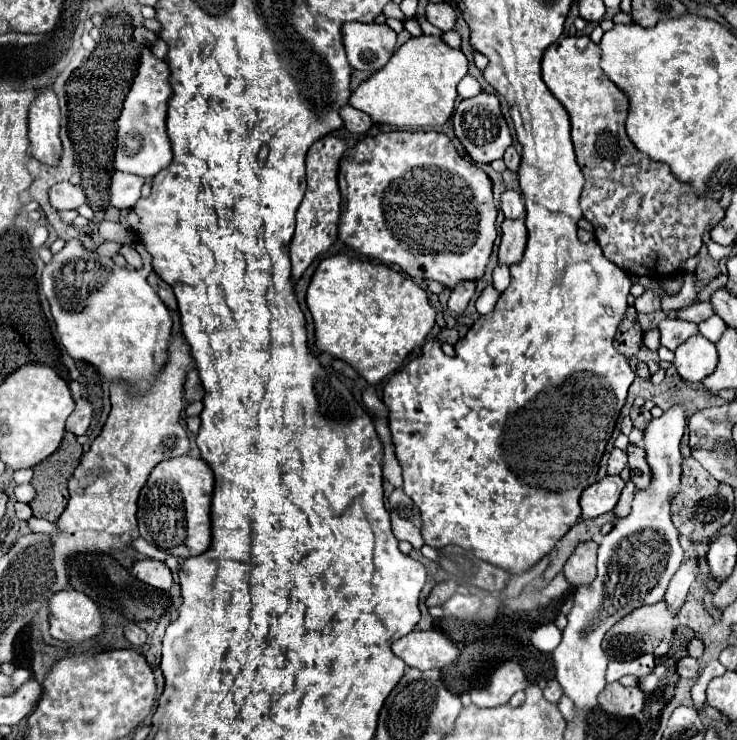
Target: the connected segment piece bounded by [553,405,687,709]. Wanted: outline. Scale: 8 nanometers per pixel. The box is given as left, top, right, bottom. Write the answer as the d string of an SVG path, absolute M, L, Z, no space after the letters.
M679 405L665 411L659 419L649 421L645 429L645 451L653 473L651 485L635 493L631 513L617 519L613 531L601 539L595 581L577 587L573 593L575 605L567 615L569 623L563 629L563 641L553 651L553 663L555 679L579 709L593 707L597 703L597 695L605 687L605 671L609 665L601 647L605 633L633 609L661 601L671 577L683 561L683 549L671 521L671 501L679 491L681 481L683 455L679 443L685 433L685 423L687 419Z

